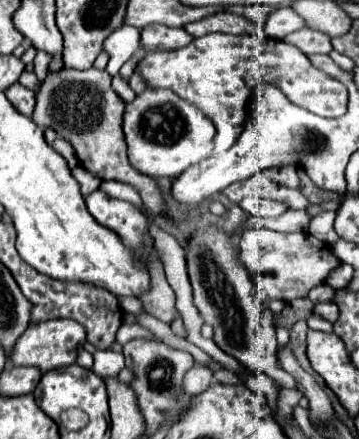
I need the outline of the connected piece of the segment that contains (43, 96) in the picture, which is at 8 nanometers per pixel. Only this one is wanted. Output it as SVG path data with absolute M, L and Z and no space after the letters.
M95 67L79 71L79 69L63 69L57 75L49 75L37 95L37 105L33 113L33 121L37 125L45 125L57 131L59 137L67 139L79 159L79 165L87 171L99 175L101 179L115 179L121 183L133 185L141 197L143 203L153 213L163 213L165 203L159 193L159 185L153 177L147 177L133 169L127 161L127 145L123 141L123 119L125 103L117 97L117 93L111 89L111 75L107 71L99 71Z

